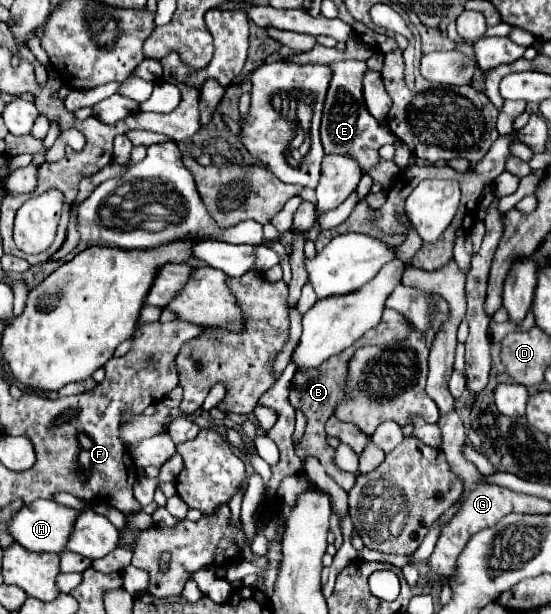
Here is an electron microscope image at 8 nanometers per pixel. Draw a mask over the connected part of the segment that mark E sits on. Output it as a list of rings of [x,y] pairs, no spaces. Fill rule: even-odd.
[[[336,61],[328,65],[332,71],[330,87],[324,101],[324,113],[322,113],[322,125],[320,125],[320,137],[324,145],[324,153],[344,153],[348,157],[354,157],[362,169],[362,173],[368,173],[378,165],[380,155],[378,149],[386,144],[394,144],[395,135],[391,135],[386,129],[380,129],[378,121],[370,117],[370,111],[366,109],[366,103],[362,101],[362,75],[366,71],[364,61]]]

